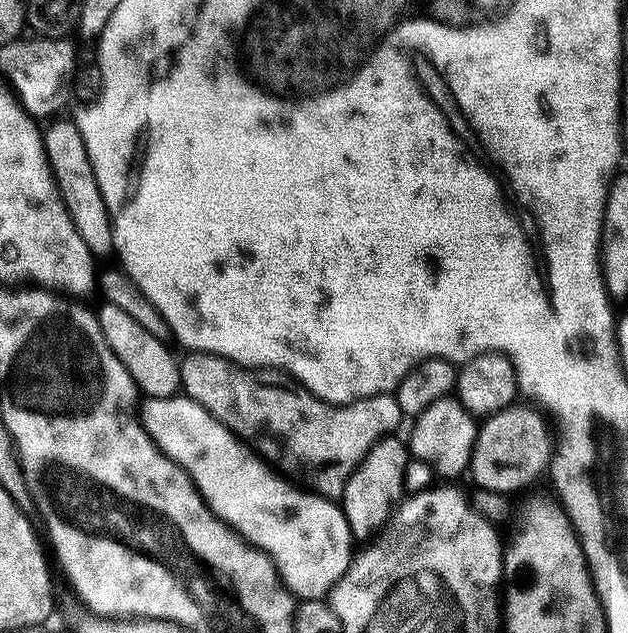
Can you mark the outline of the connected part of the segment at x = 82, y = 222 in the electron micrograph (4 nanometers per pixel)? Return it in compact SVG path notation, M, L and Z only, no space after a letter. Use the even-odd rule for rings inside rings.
M77 121L54 122L45 127L42 143L48 156L48 164L54 173L60 196L66 205L66 211L72 216L72 224L76 224L76 232L80 232L80 240L88 244L95 256L113 255L114 224L112 211L104 204L104 196L100 192L100 184L96 184L96 172L90 163L88 148L84 148L84 136L80 136Z

